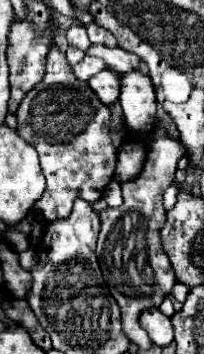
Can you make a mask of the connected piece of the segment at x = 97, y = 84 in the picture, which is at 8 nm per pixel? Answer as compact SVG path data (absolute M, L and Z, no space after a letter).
M103 69L97 75L93 75L87 83L95 91L95 95L101 99L101 103L111 105L119 99L119 77L117 77L117 73Z

